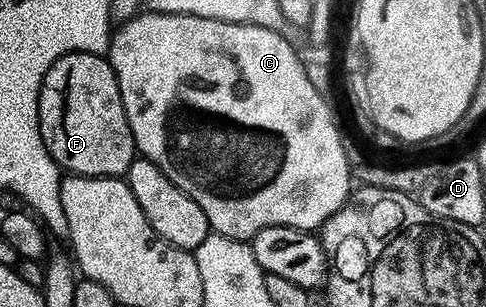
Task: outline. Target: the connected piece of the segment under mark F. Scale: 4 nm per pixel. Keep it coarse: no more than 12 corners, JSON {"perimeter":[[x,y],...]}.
{"perimeter":[[97,53],[45,75],[43,142],[60,170],[137,160],[117,75]]}

